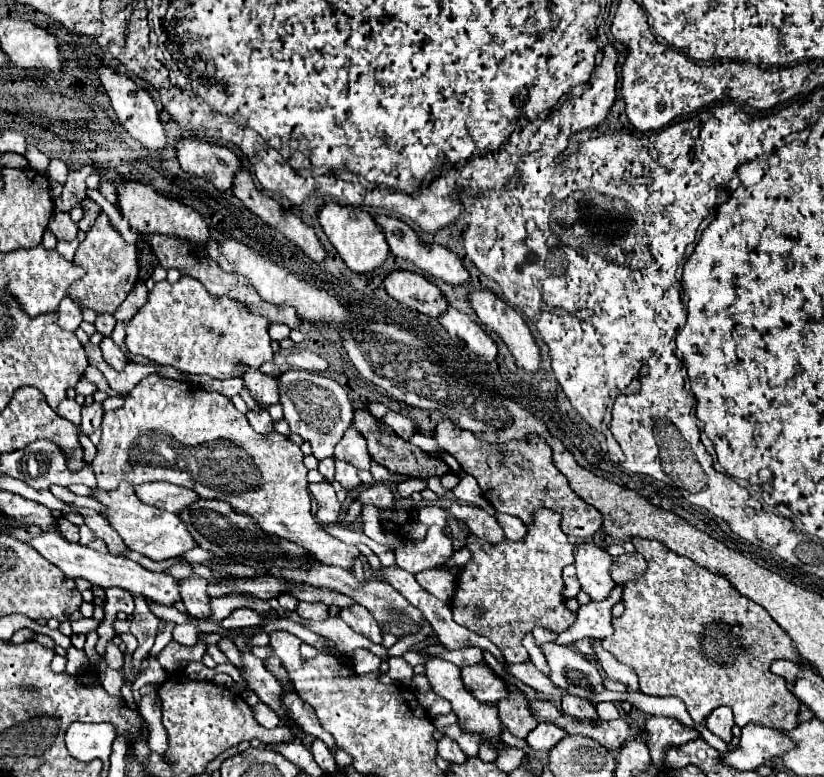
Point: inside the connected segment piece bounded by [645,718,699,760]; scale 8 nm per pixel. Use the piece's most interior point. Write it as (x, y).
(663, 732)

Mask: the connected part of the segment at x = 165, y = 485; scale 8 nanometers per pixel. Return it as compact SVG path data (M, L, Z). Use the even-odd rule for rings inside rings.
M147 482L135 486L135 494L147 506L155 506L165 512L181 514L187 506L199 500L199 496L191 488L175 486L169 482Z

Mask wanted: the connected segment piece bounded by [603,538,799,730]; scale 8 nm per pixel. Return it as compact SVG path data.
M633 538L631 542L647 560L647 570L643 572L643 578L625 582L625 612L619 618L613 618L615 634L603 640L603 648L609 650L621 664L635 670L643 694L681 698L695 722L705 722L715 708L729 706L733 708L735 724L739 728L749 722L757 722L779 730L793 730L797 726L799 700L787 690L785 680L769 670L771 662L777 658L799 662L799 654L785 630L771 622L771 616L763 606L741 596L727 578L715 576L713 572L697 566L693 560L675 554L663 542L649 542L643 538Z

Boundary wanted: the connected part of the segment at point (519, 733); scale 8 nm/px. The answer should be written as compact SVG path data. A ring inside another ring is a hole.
M511 692L501 702L497 702L497 708L499 708L499 720L517 738L527 738L527 734L539 724L527 698L521 692Z

